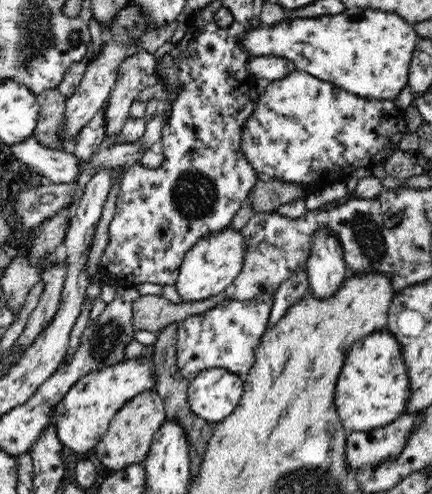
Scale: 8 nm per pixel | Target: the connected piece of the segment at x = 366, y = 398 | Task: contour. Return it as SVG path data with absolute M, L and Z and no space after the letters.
M383 330L361 337L349 349L349 356L347 356L345 366L341 370L341 376L337 380L335 404L345 430L347 432L363 432L385 427L407 413L409 410L408 402L412 394L413 388L411 381L409 381L409 368L405 365L405 353L401 349L401 344L399 344L397 337L391 334L391 331Z

